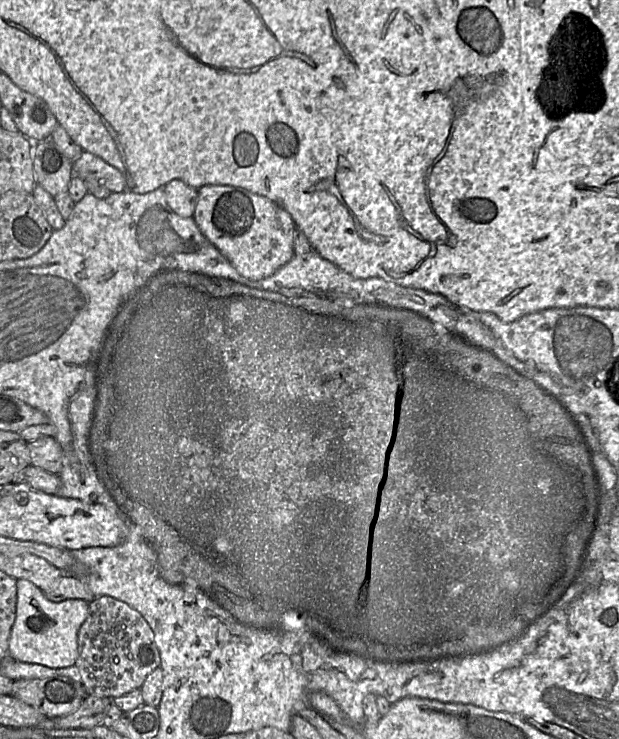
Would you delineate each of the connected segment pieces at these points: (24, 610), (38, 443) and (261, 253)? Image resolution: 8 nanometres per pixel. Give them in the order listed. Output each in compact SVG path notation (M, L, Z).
M17 579L16 617L9 640L9 655L16 661L51 668L74 666L79 656L78 632L88 610L89 602L86 600L52 602L31 581Z
M55 437L27 442L31 465L59 475L63 468L63 449Z
M210 184L198 189L192 215L202 234L226 257L236 271L250 280L269 277L294 256L294 234L297 227L291 215L268 198L232 185Z

